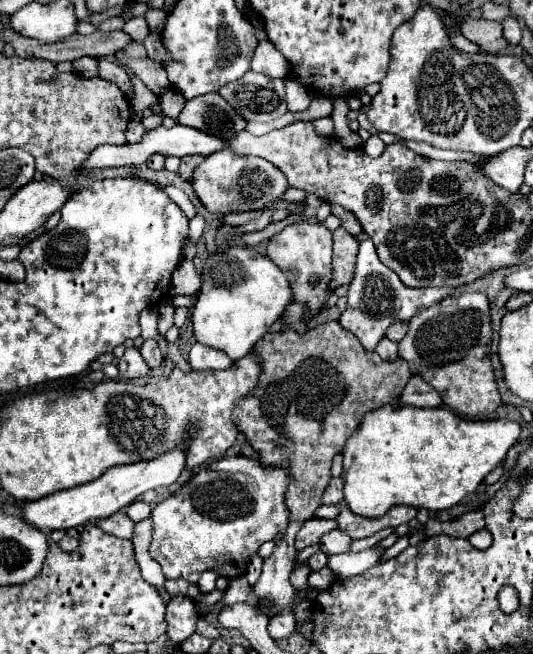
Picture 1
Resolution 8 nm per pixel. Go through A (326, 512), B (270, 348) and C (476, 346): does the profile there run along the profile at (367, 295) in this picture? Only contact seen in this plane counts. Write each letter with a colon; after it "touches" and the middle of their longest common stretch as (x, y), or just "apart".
A: apart
B: touches (356, 337)
C: touches (429, 307)

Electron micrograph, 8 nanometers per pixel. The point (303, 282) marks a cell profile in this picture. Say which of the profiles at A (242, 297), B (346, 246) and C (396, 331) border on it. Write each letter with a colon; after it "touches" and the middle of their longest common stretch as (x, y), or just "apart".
A: touches (283, 274)
B: touches (331, 263)
C: apart

